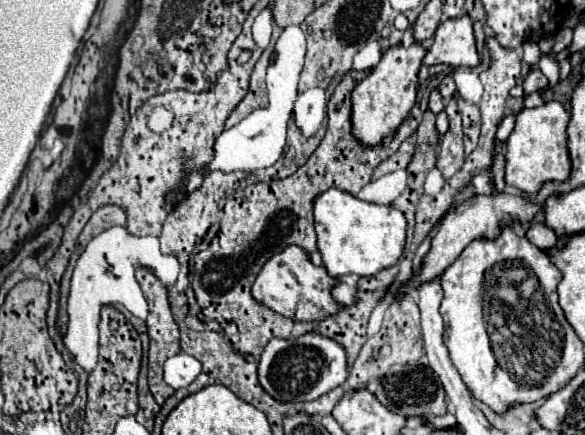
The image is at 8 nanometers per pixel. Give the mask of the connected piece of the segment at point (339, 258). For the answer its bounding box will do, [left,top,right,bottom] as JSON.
[315,188,405,278]

